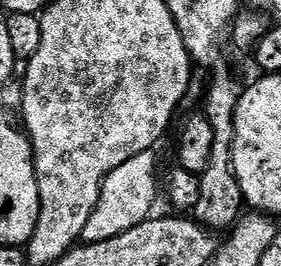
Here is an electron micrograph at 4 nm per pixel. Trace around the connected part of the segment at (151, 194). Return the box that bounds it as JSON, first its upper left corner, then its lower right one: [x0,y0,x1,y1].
[83,151,155,243]

